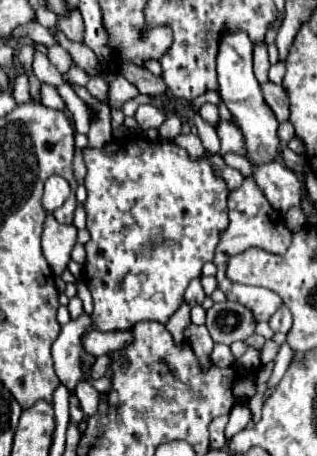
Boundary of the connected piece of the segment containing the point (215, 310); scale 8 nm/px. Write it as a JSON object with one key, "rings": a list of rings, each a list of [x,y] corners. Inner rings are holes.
{"rings":[[[226,300],[208,310],[206,326],[214,342],[230,346],[236,340],[246,340],[250,334],[254,334],[256,320],[242,304]]]}

